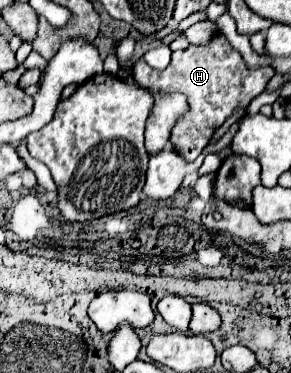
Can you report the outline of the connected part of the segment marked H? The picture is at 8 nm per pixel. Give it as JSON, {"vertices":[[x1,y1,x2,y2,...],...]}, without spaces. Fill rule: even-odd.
{"vertices":[[218,36,206,46,190,46,186,50,172,52,172,62,164,70,150,68,144,60,138,60,132,68,132,76,152,94,180,92,188,98,190,114,184,116,184,120,178,120,178,124,172,128,170,142,184,160,194,162,206,148,214,130,222,126,238,108,246,108,258,94,264,92,264,86,274,76,274,70,270,66,260,70,246,68,240,52,236,52,224,36]]}

